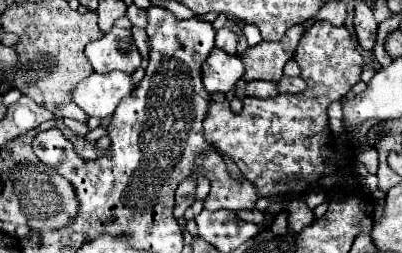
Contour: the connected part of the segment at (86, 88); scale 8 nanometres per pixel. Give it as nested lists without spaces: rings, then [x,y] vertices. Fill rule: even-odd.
[[[119,71],[107,75],[91,75],[77,83],[71,91],[73,103],[77,103],[89,117],[111,117],[117,103],[133,91],[131,75],[123,75]]]

